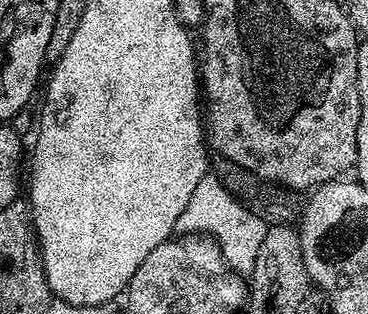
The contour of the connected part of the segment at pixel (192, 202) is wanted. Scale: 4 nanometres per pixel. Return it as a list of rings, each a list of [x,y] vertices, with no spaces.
[[[208,173],[201,185],[197,185],[195,195],[189,197],[189,205],[185,205],[185,213],[181,213],[175,226],[176,232],[183,235],[214,239],[232,271],[244,277],[250,276],[257,265],[257,255],[261,250],[261,241],[265,241],[267,228],[268,224],[254,215],[225,185],[221,185],[221,181],[213,173]]]

